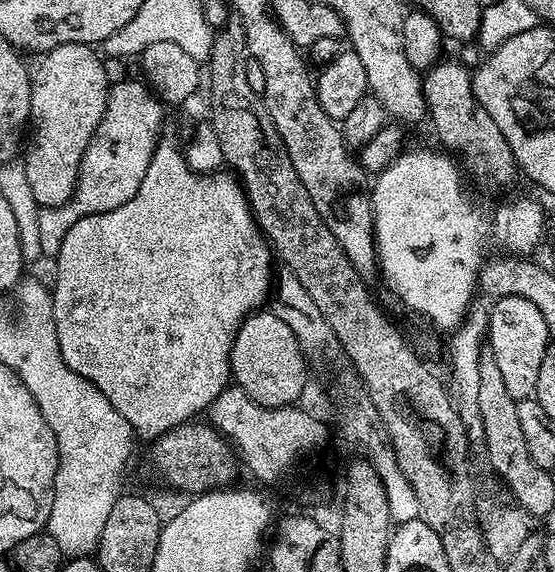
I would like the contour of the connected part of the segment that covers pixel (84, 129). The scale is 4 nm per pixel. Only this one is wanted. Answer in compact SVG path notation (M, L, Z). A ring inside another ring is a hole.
M86 43L57 45L40 59L43 60L33 67L31 77L29 138L21 162L25 177L29 177L29 189L33 189L40 208L44 208L71 199L85 149L97 125L101 125L101 117L105 117L109 84L100 52Z

